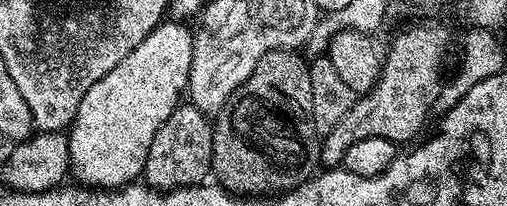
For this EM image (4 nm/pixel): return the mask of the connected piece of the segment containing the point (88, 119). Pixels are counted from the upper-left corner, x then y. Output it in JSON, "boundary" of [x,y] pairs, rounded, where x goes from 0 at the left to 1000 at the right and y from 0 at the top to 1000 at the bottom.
{"boundary":[[[329,92],[316,112],[304,150],[207,383],[191,383],[176,442],[168,442],[168,481],[160,481],[160,519],[152,519],[152,558],[140,583],[132,689],[136,694],[136,752],[140,811],[136,825],[142,864],[150,859],[154,893],[183,917],[237,917],[243,898],[272,883],[282,850],[286,811],[286,752],[294,752],[294,714],[302,694],[302,655],[318,617],[333,558],[357,500],[357,461],[369,451],[369,388],[373,383],[373,325],[381,306],[381,209],[385,184],[379,146],[367,141],[363,107],[353,92]]]}

